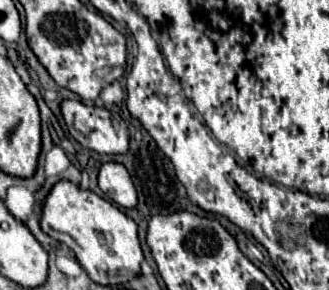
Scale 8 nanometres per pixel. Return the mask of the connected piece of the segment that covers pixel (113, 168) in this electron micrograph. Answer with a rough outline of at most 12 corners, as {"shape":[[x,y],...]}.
{"shape":[[121,163],[99,171],[101,191],[117,205],[135,209],[137,193]]}

